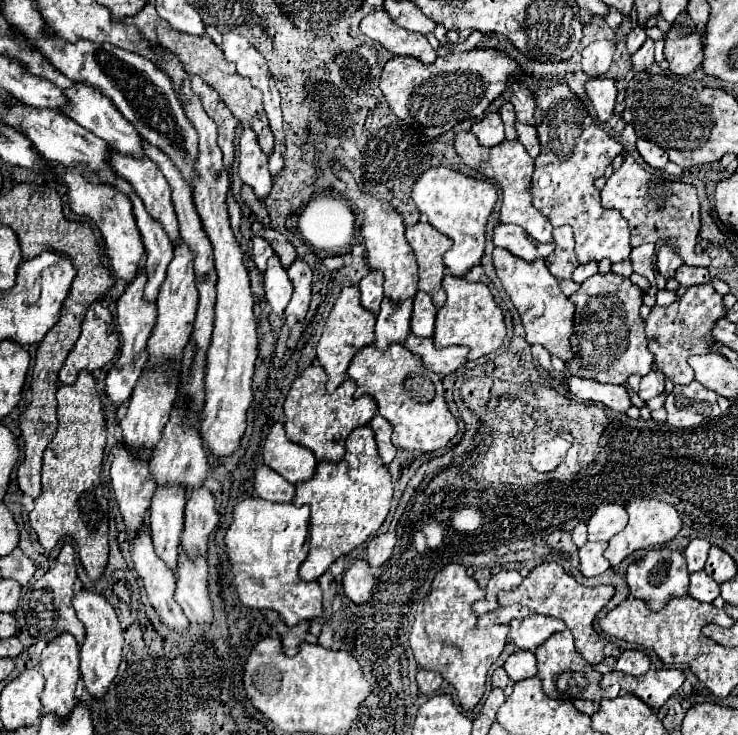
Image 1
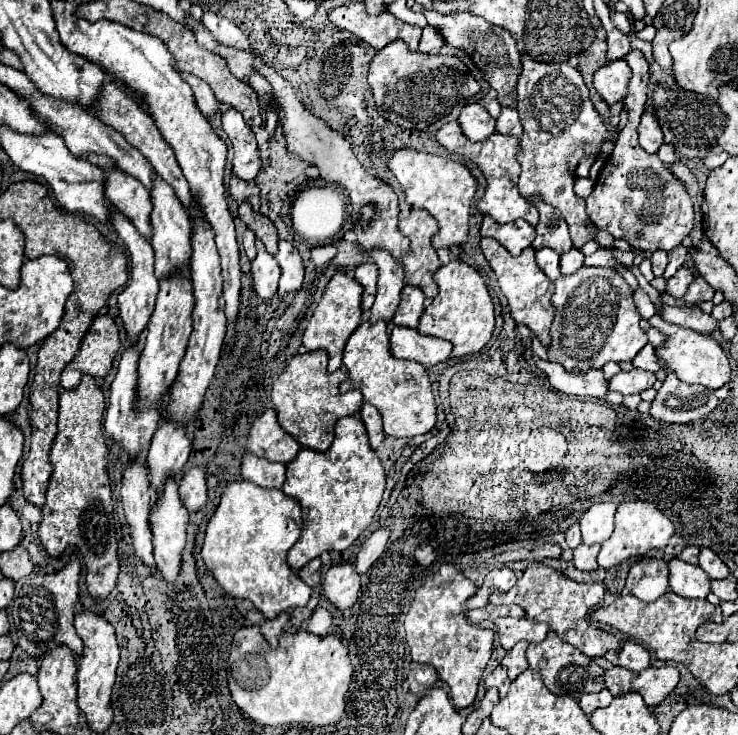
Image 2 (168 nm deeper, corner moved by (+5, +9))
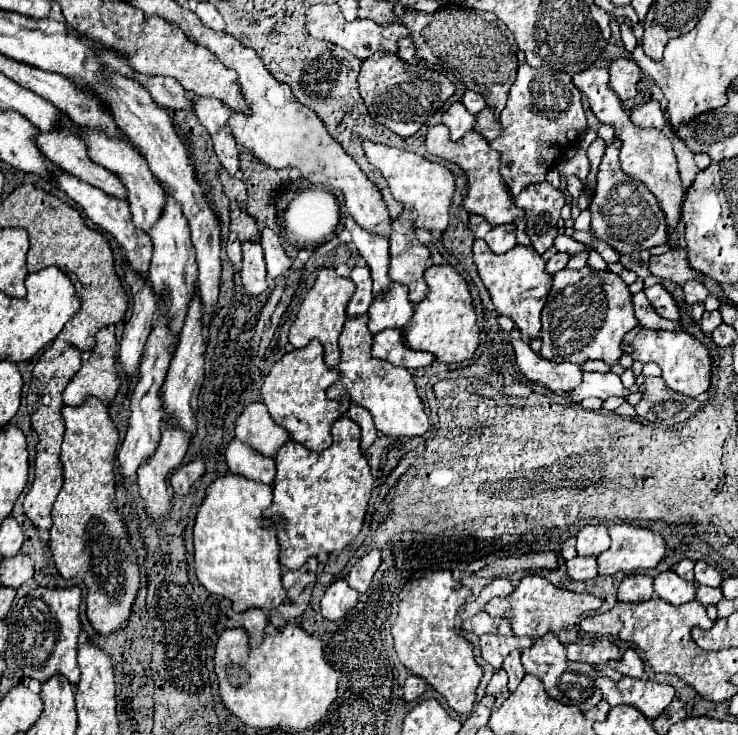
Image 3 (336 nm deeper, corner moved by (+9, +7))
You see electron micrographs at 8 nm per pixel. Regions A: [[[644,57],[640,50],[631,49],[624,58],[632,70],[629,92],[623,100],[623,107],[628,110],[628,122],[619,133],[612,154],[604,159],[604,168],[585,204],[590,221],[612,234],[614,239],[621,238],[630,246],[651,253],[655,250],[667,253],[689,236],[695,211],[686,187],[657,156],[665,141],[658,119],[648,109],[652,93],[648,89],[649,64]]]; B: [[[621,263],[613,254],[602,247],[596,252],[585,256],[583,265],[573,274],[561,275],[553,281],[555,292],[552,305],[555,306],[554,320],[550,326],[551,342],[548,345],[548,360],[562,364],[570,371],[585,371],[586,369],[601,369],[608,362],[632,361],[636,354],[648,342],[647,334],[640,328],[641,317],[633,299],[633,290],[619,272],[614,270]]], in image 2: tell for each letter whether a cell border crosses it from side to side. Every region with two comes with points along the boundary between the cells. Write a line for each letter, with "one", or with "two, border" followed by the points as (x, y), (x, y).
A: two, border (648, 109), (641, 115), (636, 127), (638, 143), (648, 153), (656, 154)
B: two, border (582, 265), (598, 266), (613, 267)

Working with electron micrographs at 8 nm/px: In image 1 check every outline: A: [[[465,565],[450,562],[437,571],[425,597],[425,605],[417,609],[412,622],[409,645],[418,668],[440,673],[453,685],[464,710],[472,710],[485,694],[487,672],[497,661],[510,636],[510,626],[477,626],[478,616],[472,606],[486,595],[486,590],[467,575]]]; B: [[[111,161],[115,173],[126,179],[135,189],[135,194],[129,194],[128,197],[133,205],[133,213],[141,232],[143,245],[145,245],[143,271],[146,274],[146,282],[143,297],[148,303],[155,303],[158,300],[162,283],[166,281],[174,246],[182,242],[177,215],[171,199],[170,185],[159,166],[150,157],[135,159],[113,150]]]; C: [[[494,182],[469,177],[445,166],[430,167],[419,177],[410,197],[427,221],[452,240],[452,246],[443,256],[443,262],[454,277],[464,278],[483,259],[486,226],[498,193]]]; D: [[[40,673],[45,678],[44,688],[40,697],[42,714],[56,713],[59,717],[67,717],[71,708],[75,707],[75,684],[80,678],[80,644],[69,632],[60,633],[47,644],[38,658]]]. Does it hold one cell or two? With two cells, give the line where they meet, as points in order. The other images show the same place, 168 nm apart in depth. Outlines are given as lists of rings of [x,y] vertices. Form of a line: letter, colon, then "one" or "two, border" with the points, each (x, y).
A: one
B: two, border (135, 193), (144, 204), (146, 211), (160, 224), (173, 246)
C: one
D: one

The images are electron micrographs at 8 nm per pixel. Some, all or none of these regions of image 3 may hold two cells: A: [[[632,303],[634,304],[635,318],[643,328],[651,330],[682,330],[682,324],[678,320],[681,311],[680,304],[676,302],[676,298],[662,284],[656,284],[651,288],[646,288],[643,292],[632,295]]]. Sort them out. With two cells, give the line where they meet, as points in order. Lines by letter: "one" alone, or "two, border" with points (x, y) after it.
A: two, border (644, 291), (645, 297), (657, 313), (671, 320), (677, 320)

